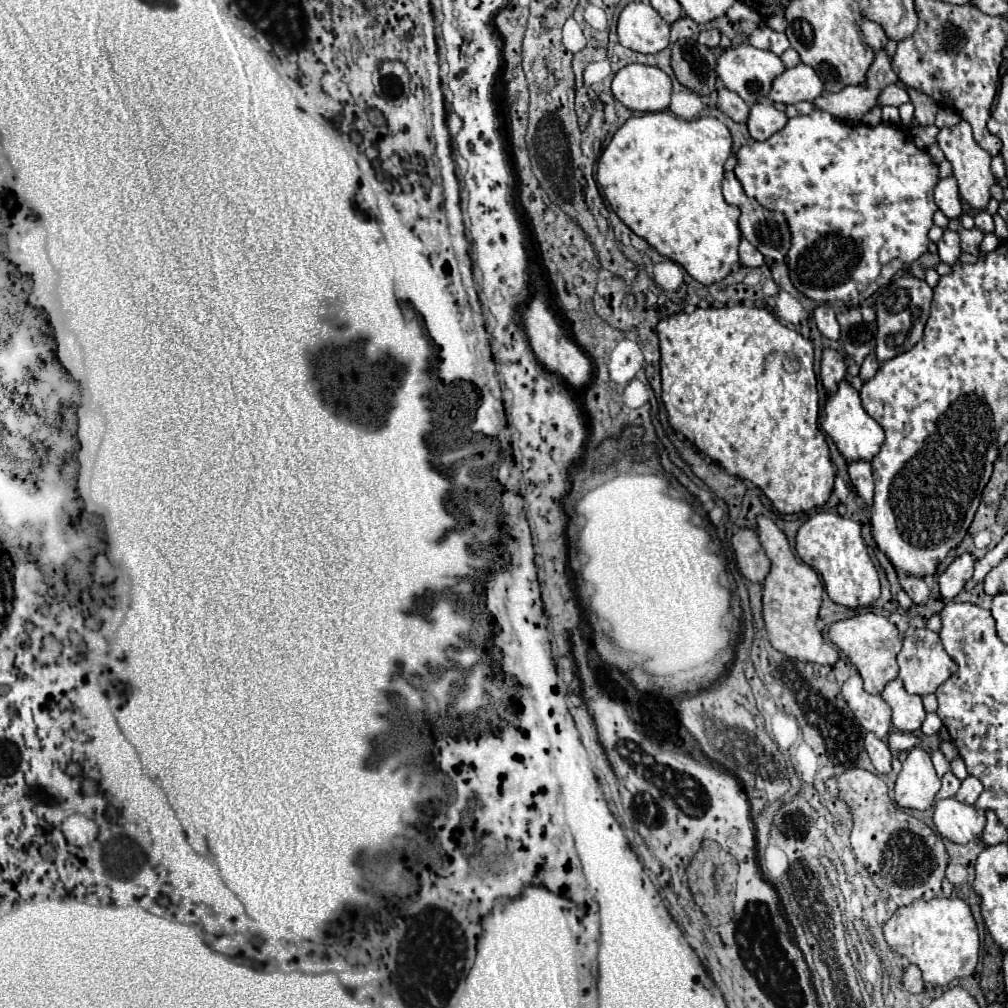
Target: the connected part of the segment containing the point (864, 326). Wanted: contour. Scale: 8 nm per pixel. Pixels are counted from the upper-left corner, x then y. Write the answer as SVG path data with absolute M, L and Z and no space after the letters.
M852 307L838 313L840 341L858 365L876 347L876 313L870 307Z

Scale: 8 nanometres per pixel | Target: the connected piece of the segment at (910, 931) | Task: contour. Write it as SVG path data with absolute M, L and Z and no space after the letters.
M934 897L928 901L916 899L906 907L900 907L884 925L884 939L892 951L904 955L912 965L922 971L924 983L946 987L958 977L972 975L980 937L970 907L962 899Z

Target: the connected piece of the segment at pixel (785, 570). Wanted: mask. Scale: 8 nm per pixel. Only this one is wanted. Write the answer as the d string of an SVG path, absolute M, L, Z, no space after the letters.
M764 515L756 517L758 523L758 539L768 555L768 559L772 561L772 569L768 573L768 577L764 579L764 623L766 623L766 631L768 631L768 639L772 643L774 649L778 649L780 653L798 659L798 661L810 661L810 663L820 663L820 665L832 665L838 661L838 651L834 649L834 645L826 643L822 633L816 627L818 621L818 609L822 603L822 583L816 575L816 571L812 567L808 567L804 561L800 561L790 545L786 535L776 527L776 523Z

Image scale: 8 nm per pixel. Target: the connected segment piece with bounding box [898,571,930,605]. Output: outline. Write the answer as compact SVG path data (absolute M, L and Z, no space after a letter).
M900 571L900 573L898 573L898 579L900 579L902 589L910 595L910 599L912 599L914 603L924 605L924 603L928 601L930 589L928 589L928 585L924 583L922 577L912 577L912 575L906 575L906 573Z

